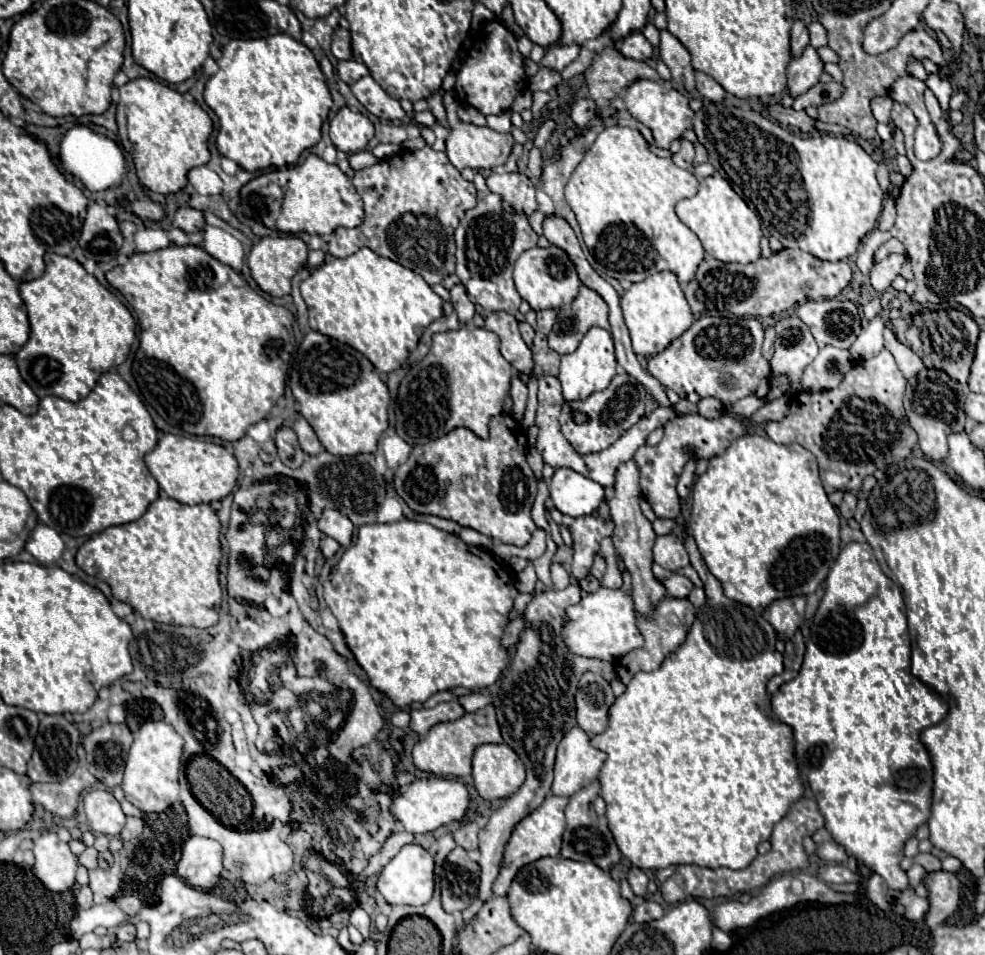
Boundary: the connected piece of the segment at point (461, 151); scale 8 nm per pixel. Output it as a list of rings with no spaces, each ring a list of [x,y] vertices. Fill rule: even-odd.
[[[444,93],[444,105],[446,105],[446,113],[448,113],[448,127],[450,127],[450,137],[446,139],[446,153],[448,153],[450,163],[458,171],[462,171],[464,167],[480,171],[480,169],[496,169],[496,167],[506,165],[506,161],[512,153],[512,147],[514,147],[514,139],[510,133],[498,133],[490,127],[476,127],[476,125],[462,123],[456,115],[458,101],[454,99],[452,93]]]

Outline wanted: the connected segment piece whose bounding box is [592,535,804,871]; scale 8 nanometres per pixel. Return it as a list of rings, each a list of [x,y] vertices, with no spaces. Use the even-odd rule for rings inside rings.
[[[688,535],[686,539],[686,549],[690,553],[690,563],[698,571],[704,591],[706,591],[706,603],[698,609],[696,621],[686,637],[686,643],[678,647],[678,651],[670,653],[666,661],[662,663],[660,669],[652,673],[636,673],[632,681],[626,685],[626,691],[616,697],[614,705],[610,707],[610,725],[604,733],[592,737],[592,745],[608,755],[604,767],[602,767],[602,797],[606,801],[606,817],[608,817],[608,827],[616,839],[616,845],[620,853],[630,859],[632,865],[640,869],[662,869],[668,865],[698,865],[698,867],[708,867],[708,869],[718,869],[718,867],[730,867],[730,869],[746,869],[754,857],[756,857],[756,847],[762,841],[768,841],[774,825],[786,817],[790,807],[802,797],[804,793],[804,783],[800,779],[798,771],[798,761],[794,753],[794,735],[792,727],[788,727],[782,721],[776,721],[770,717],[770,705],[768,705],[768,693],[766,685],[770,677],[778,675],[784,671],[784,661],[782,653],[776,651],[776,633],[774,627],[758,613],[754,613],[750,607],[732,601],[724,595],[720,581],[708,571],[702,555],[696,549],[694,539]]]

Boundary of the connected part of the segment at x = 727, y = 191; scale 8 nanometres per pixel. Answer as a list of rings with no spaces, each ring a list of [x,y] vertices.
[[[720,173],[704,177],[694,197],[678,201],[676,215],[698,235],[706,253],[714,255],[718,261],[752,263],[760,259],[760,239],[762,239],[760,217],[754,209],[748,207],[748,203],[732,189],[730,181]]]

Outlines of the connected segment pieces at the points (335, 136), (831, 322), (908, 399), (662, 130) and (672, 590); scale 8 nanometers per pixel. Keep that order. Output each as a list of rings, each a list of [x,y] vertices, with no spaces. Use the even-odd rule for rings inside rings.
[[[342,107],[330,121],[330,139],[336,145],[336,149],[344,153],[356,153],[366,149],[372,137],[374,125],[364,113],[356,113],[348,107]]]
[[[806,301],[796,309],[796,315],[810,325],[810,331],[818,343],[848,349],[856,339],[854,325],[858,319],[858,307],[852,301]]]
[[[924,367],[916,373],[916,377],[908,379],[906,385],[906,397],[904,397],[904,409],[910,425],[918,433],[920,449],[924,455],[932,461],[940,461],[948,455],[948,441],[946,437],[952,431],[964,429],[964,405],[966,401],[966,387],[960,385],[956,379],[952,379],[946,371],[936,367]]]
[[[638,79],[626,89],[622,99],[626,103],[626,109],[632,113],[632,117],[652,129],[656,147],[668,149],[674,139],[680,139],[684,135],[684,131],[692,129],[694,111],[688,107],[688,99],[682,93],[678,93],[676,89],[668,87],[664,81]]]
[[[672,573],[672,577],[668,577],[664,581],[664,587],[666,587],[666,593],[670,597],[688,597],[690,591],[694,589],[692,581],[688,577],[682,577],[678,573]]]

